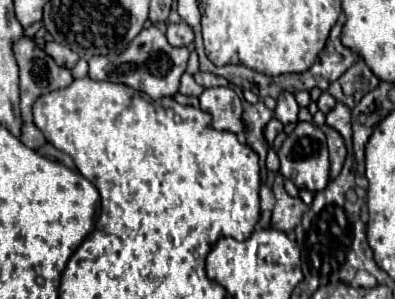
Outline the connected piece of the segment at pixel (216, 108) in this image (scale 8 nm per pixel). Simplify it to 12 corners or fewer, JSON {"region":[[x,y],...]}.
{"region":[[205,88],[201,110],[211,128],[243,144],[243,102],[233,88]]}

